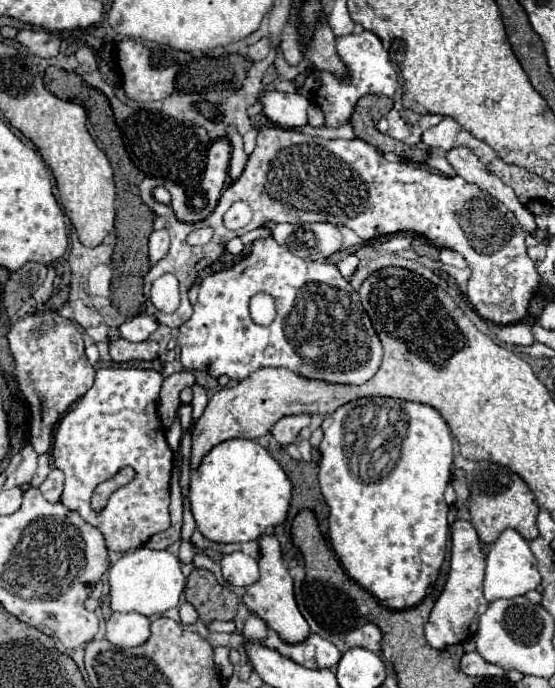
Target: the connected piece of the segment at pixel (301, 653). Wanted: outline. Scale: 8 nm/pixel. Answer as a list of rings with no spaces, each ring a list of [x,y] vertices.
[[[269,632],[267,638],[261,640],[265,648],[273,648],[279,654],[291,658],[293,662],[305,668],[335,668],[341,660],[341,652],[337,646],[319,634],[311,634],[305,642],[299,644],[285,644],[275,632]]]

